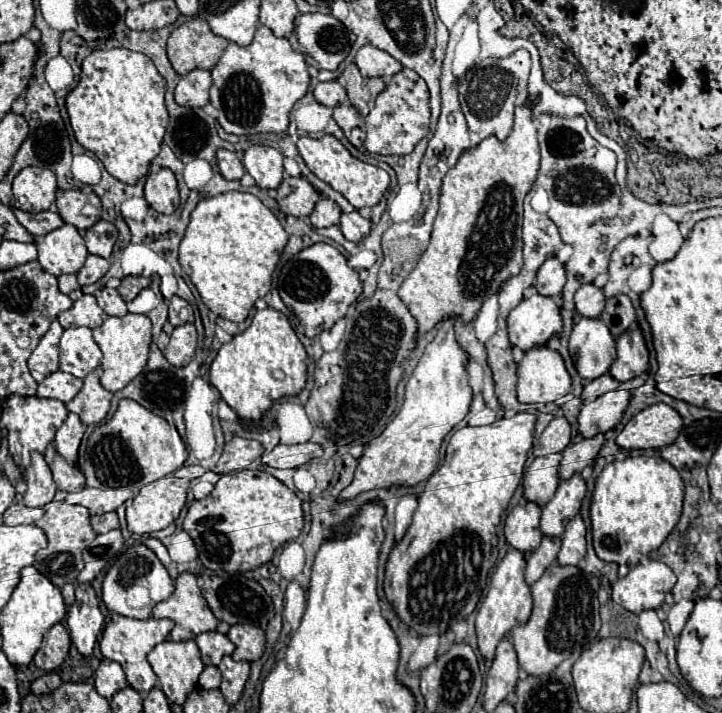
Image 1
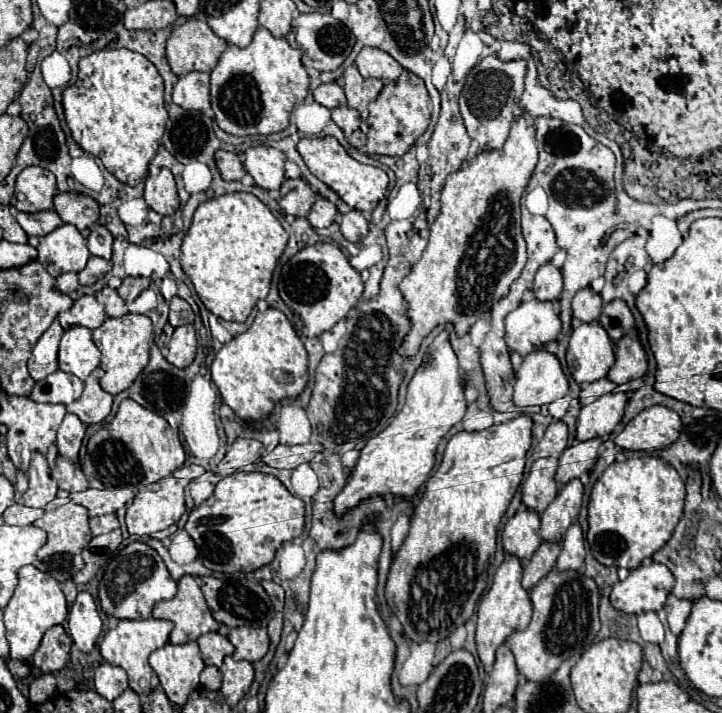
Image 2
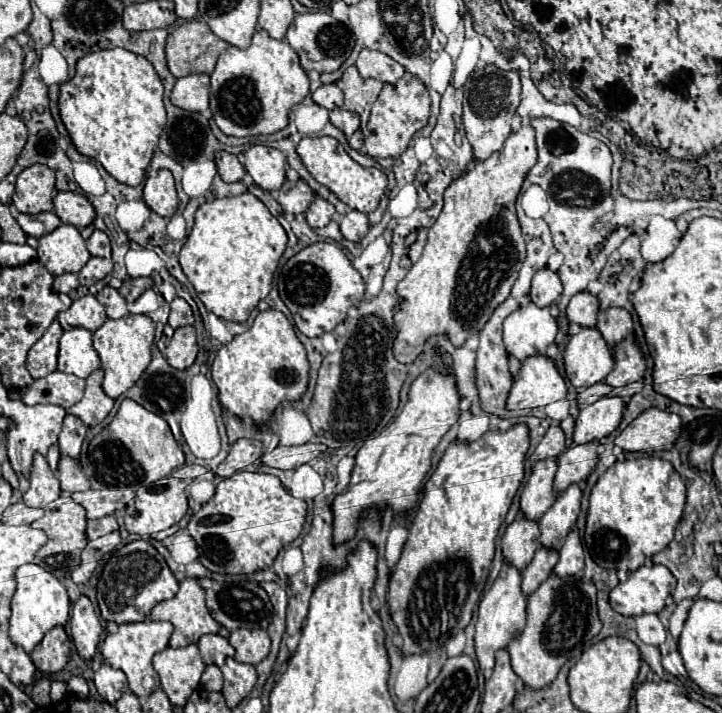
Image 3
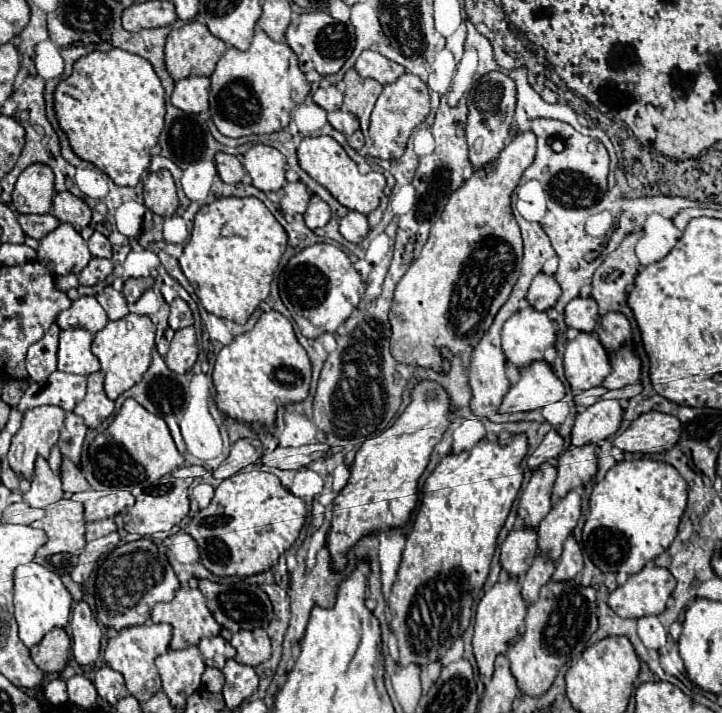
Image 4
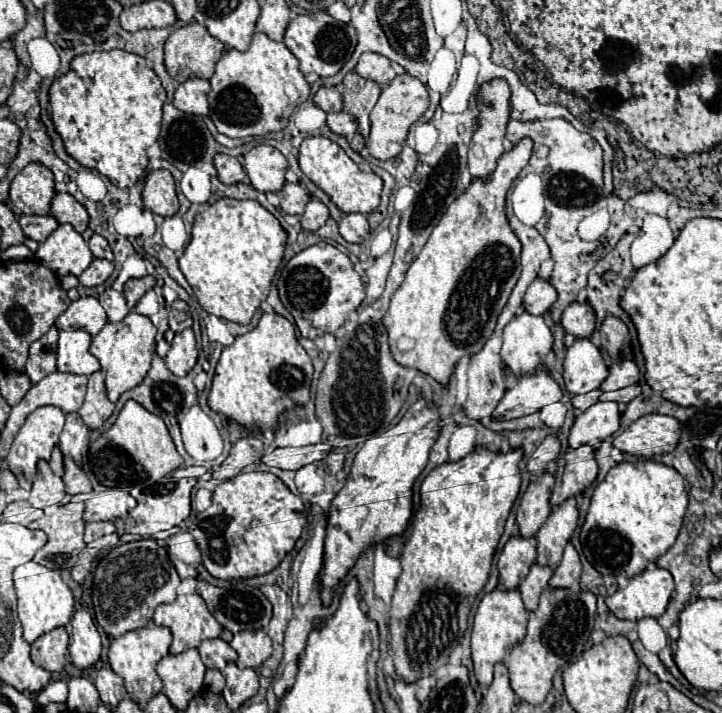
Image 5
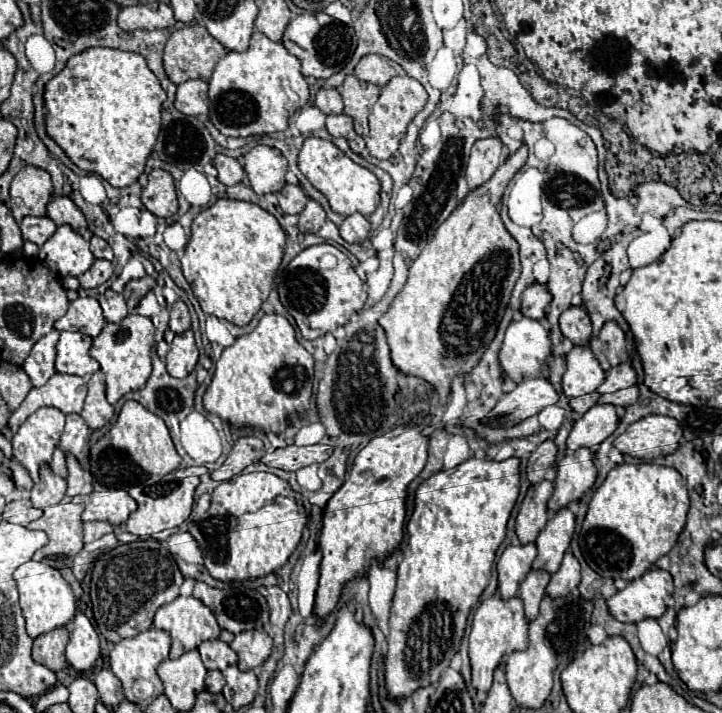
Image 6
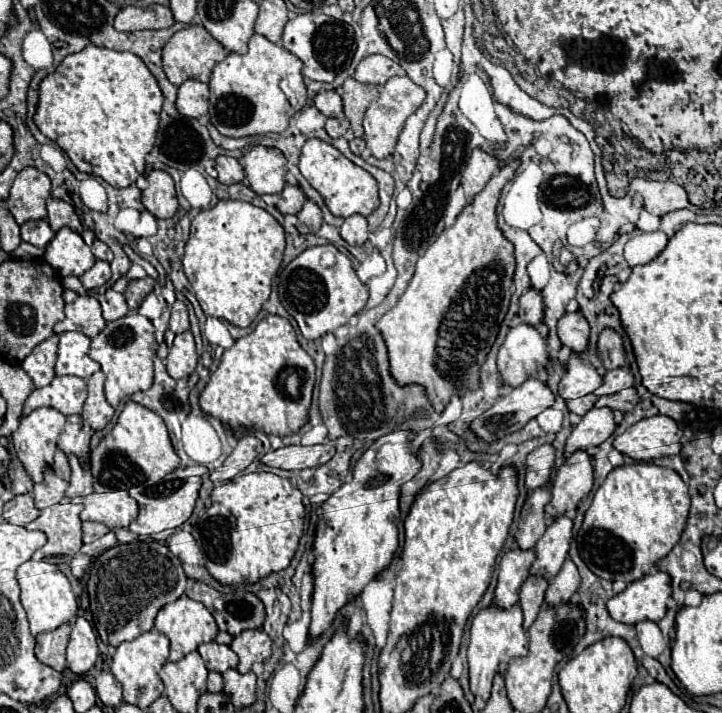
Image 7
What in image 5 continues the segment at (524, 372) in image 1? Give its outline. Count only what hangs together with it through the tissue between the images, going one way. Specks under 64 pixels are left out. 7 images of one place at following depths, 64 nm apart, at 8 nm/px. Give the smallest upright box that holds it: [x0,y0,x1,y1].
[494,366,560,420]

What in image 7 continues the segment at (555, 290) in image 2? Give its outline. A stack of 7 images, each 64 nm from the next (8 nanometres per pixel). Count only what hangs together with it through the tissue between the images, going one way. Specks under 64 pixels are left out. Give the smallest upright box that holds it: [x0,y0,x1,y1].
[518,288,544,326]

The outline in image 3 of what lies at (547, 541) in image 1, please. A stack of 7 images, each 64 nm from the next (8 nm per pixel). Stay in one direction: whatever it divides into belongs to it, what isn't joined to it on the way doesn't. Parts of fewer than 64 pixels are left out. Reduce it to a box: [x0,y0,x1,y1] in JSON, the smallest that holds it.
[522,546,558,596]

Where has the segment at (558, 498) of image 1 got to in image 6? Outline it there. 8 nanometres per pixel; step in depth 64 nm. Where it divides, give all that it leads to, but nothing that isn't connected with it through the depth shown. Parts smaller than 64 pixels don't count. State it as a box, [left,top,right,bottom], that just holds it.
[534,508,576,574]

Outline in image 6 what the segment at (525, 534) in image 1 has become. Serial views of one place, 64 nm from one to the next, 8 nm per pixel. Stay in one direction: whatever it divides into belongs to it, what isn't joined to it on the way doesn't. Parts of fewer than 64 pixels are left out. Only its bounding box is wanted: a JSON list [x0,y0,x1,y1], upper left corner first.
[498,544,536,600]

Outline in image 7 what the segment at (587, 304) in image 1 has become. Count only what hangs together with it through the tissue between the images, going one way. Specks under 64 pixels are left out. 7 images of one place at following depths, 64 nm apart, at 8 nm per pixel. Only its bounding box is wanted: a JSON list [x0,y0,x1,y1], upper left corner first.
[558,312,590,352]

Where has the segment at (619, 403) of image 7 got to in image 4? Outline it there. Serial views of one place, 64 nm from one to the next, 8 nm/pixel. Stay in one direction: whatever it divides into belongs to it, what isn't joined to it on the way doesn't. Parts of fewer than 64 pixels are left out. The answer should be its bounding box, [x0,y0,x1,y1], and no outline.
[604,384,642,400]

